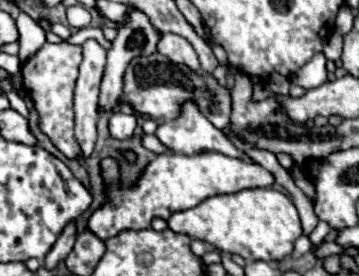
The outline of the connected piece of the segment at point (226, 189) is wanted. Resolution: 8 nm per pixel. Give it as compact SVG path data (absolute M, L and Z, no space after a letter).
M162 153L146 165L138 181L132 187L120 183L120 161L106 157L100 161L102 181L106 185L106 203L98 207L90 219L88 227L100 237L110 239L126 229L150 229L154 217L168 219L176 211L186 211L196 207L200 201L212 195L236 193L252 187L272 187L274 177L258 163L244 163L240 159L226 157L222 153L198 153L198 155L178 155Z

